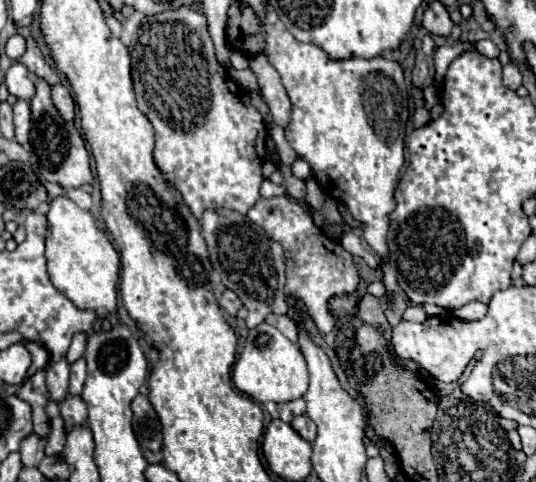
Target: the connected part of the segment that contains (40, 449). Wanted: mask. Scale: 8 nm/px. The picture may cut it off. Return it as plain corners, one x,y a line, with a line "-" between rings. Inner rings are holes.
32,432
20,442
20,456
24,466
38,466
38,462
44,458
44,448
46,448
48,438

